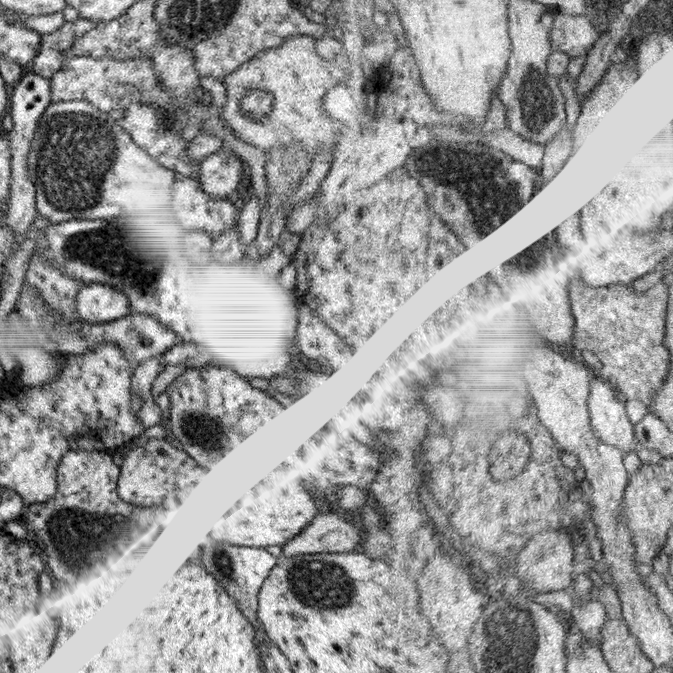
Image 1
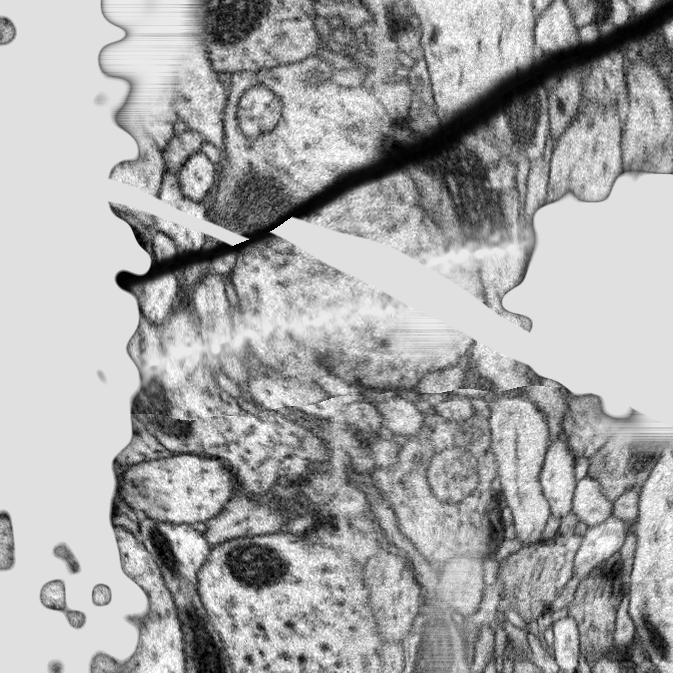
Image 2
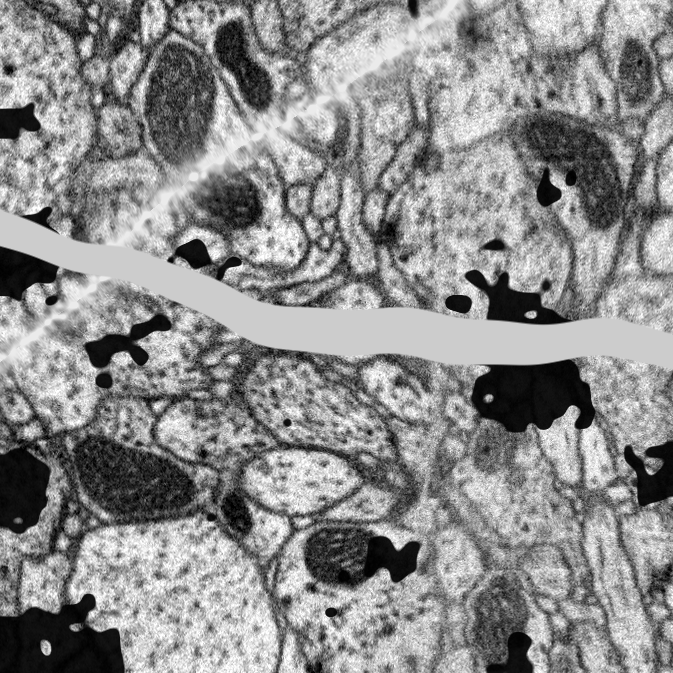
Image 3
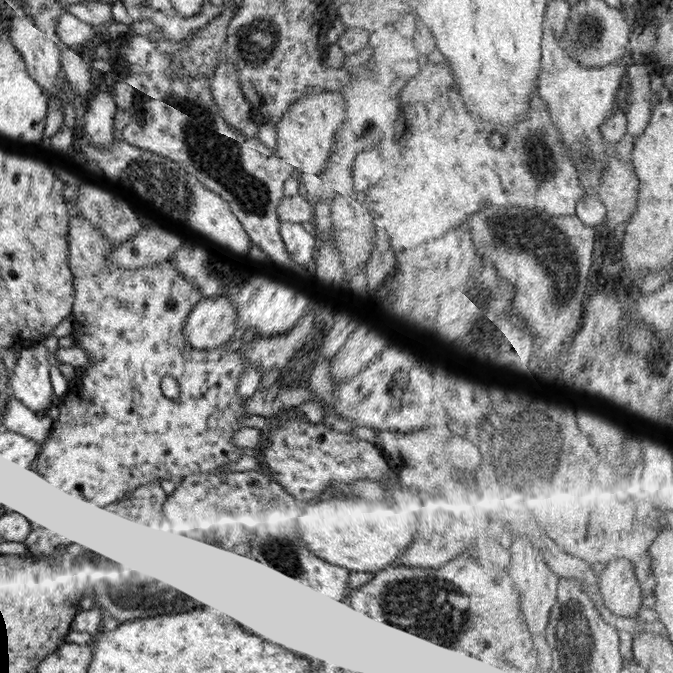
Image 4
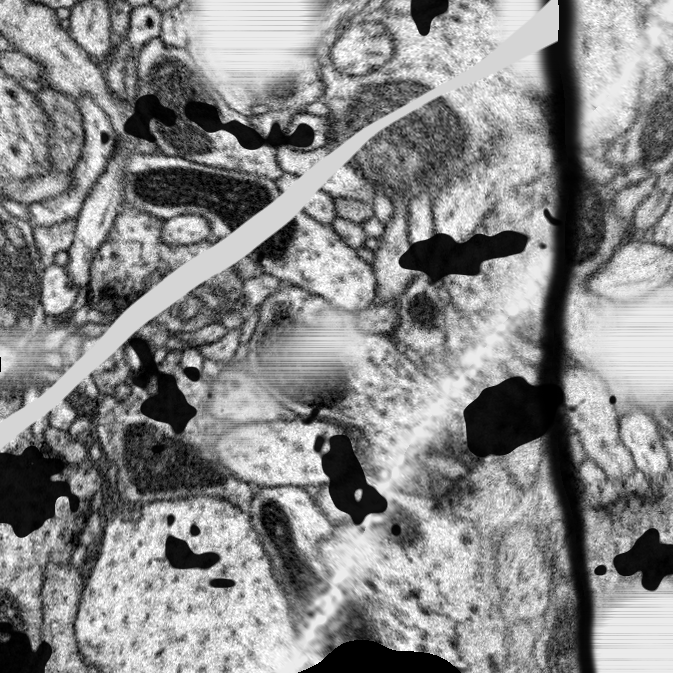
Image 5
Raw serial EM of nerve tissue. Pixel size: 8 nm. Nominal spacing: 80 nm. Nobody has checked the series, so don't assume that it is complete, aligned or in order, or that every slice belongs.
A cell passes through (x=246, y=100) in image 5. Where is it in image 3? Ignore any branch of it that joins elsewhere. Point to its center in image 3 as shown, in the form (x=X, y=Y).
(x=224, y=34)

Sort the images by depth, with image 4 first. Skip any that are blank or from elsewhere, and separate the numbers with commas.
4, 3, 1, 2, 5

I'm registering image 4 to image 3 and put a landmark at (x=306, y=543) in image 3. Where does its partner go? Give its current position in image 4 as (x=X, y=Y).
(x=377, y=598)

